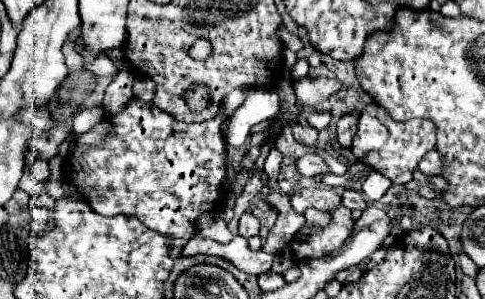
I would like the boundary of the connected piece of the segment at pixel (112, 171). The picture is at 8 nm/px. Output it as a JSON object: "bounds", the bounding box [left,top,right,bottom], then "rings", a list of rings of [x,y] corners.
{"bounds":[64,87,250,257],"rings":[[[250,87],[234,89],[224,101],[218,115],[204,123],[182,123],[172,115],[164,113],[152,103],[142,99],[132,99],[122,113],[108,115],[104,123],[96,125],[92,131],[76,137],[76,149],[64,159],[64,179],[78,185],[80,195],[88,201],[88,205],[100,215],[134,215],[148,229],[174,237],[172,241],[172,257],[180,257],[180,249],[184,243],[194,237],[194,221],[212,209],[218,209],[224,201],[224,183],[226,183],[226,141],[222,135],[226,119],[242,105],[242,99],[248,95]]]}

